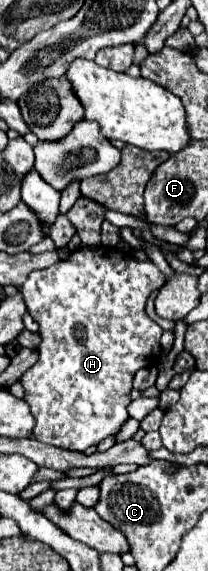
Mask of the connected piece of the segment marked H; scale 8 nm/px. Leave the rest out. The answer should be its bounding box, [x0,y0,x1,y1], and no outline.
[21,246,165,452]

